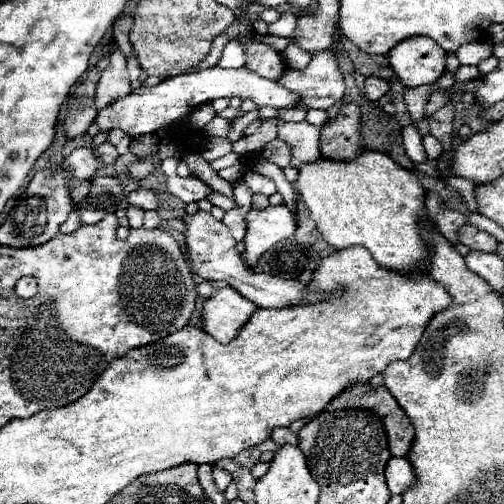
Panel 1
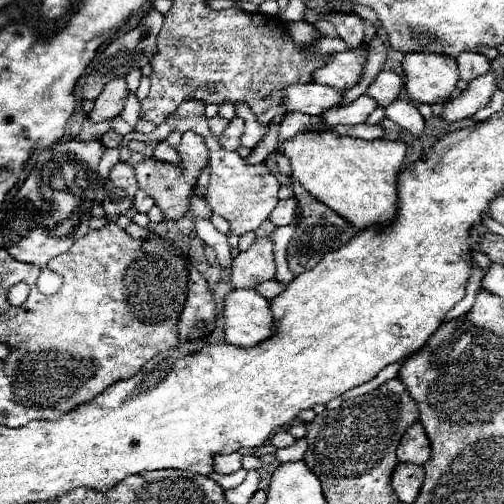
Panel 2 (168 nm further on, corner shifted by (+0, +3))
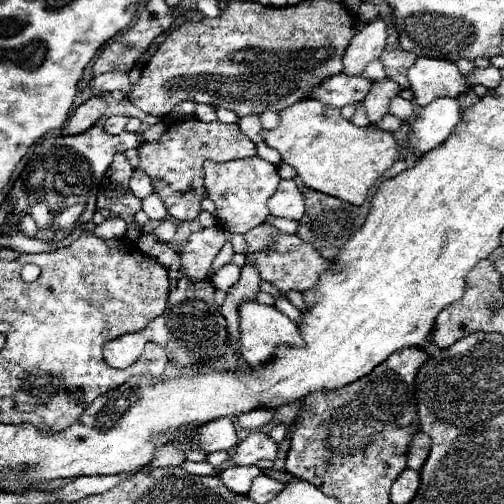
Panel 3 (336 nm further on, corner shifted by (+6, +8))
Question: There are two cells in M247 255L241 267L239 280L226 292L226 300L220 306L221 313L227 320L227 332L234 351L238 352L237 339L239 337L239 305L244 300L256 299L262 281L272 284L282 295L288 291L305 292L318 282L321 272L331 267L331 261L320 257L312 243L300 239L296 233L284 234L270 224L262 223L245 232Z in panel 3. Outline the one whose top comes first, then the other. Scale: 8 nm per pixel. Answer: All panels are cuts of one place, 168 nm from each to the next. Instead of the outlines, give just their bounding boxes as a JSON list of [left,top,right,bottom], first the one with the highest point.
[[245,223,331,295],[220,255,261,352]]

